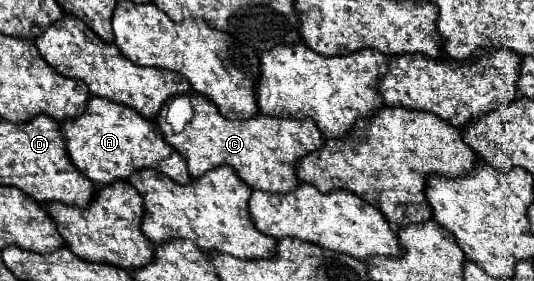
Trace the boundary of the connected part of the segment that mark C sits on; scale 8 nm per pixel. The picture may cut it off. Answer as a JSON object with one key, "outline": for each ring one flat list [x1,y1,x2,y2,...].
{"outline":[[189,93,193,105,193,121,179,133,175,133,165,121,167,107,161,109,157,123,165,135,165,141,175,147,183,159,187,161,187,169,191,177,201,177,209,169,229,165,235,173,253,189,267,193,287,193,299,187,299,179,295,173,295,165,301,157,321,149,323,135,311,119,281,119,281,117,265,117,257,115,247,121,227,121,217,105,199,93]]}

